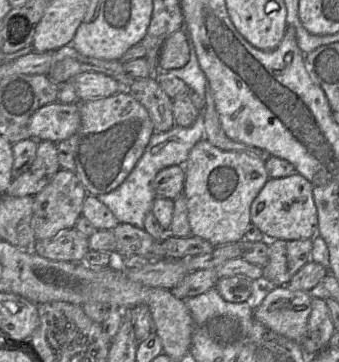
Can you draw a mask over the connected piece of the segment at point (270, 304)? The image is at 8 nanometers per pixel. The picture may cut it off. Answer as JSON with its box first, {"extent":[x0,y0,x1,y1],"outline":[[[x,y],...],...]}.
{"extent":[254,287,314,343],"outline":[[[272,287],[254,310],[254,318],[273,332],[297,343],[307,330],[314,293]]]}

